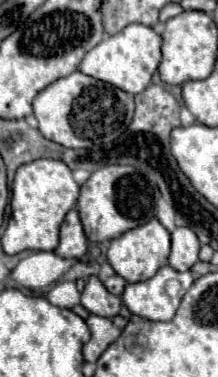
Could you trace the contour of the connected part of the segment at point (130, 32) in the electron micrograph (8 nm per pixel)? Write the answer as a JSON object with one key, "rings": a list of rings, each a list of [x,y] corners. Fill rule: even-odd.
{"rings":[[[132,23],[120,33],[100,41],[92,51],[88,51],[80,65],[80,71],[94,79],[112,83],[114,87],[120,87],[130,95],[138,95],[150,85],[152,75],[160,65],[160,55],[160,35],[152,27]]]}

